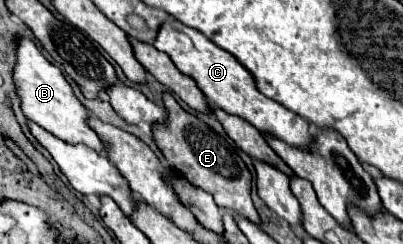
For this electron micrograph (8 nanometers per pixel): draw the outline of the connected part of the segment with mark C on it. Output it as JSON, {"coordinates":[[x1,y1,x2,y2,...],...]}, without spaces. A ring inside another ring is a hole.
{"coordinates":[[176,19,164,21,154,41,154,47,158,51,168,53,174,65,184,75,190,75,198,83,202,93,210,99,210,103,214,103,222,111,242,117,244,121,254,125,260,133,282,139,292,147,302,149,314,143,314,135,310,133,310,123,306,119,294,115,290,109,282,107,280,103,274,103,272,99,266,99,266,95,262,95,258,87,254,87,254,79,250,79,250,71,246,71,246,67,242,67,242,63,238,63,238,59,234,59,228,51,222,51,218,45,208,41,200,31,186,27]]}

